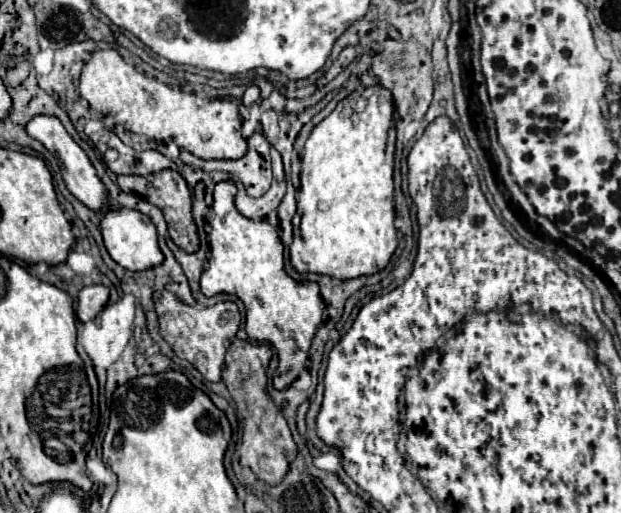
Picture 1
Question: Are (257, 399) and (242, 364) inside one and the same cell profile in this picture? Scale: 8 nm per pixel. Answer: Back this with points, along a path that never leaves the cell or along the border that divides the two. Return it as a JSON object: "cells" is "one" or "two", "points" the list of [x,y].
{"cells":"one","points":[[254,381]]}

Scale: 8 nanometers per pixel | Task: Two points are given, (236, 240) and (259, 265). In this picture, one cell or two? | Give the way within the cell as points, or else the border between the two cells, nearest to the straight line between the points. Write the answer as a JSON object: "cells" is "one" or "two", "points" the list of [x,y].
{"cells":"one","points":[[250,253]]}

